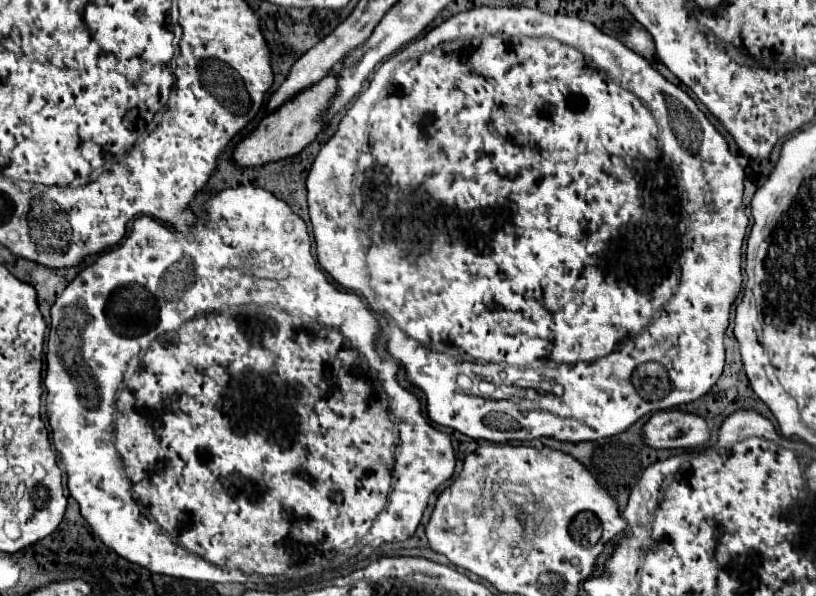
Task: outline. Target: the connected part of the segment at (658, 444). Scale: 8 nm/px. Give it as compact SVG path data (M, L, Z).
M682 411L654 413L642 427L642 441L652 449L694 449L708 441L708 423Z

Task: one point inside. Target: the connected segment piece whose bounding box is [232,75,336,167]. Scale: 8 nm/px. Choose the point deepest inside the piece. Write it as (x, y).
(282, 134)

